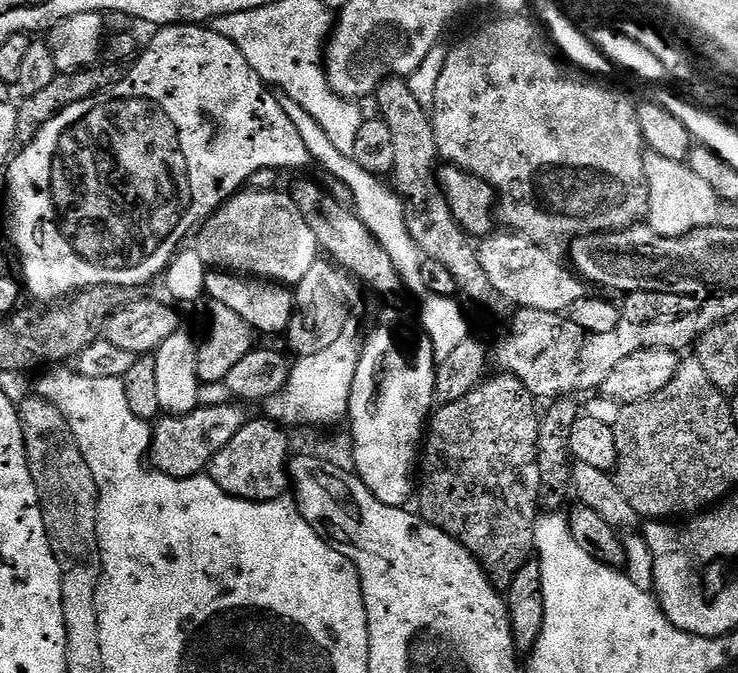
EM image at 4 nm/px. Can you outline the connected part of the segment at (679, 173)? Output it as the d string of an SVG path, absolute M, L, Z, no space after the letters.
M649 151L644 157L644 169L648 183L646 223L649 228L666 238L674 238L696 232L699 228L718 225L721 199L702 178L698 178L698 174L694 174L694 170L687 163L671 161L670 158Z

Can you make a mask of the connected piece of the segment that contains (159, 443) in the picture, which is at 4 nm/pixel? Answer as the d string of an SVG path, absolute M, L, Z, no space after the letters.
M229 403L212 407L198 407L184 416L161 417L153 427L152 443L148 446L151 467L176 480L201 475L227 442L242 430L250 416L239 405Z

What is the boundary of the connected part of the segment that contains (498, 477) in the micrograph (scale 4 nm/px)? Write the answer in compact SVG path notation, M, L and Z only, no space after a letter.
M507 374L489 375L484 383L473 388L470 394L466 394L466 398L458 398L458 402L440 404L431 413L430 423L426 428L426 439L422 444L422 471L418 476L419 515L424 517L426 523L434 525L435 528L446 534L450 534L450 538L454 538L462 546L466 546L466 550L470 550L472 557L484 567L484 573L488 575L488 581L498 590L509 588L511 583L514 582L515 575L522 570L524 564L530 560L534 552L536 542L534 530L538 519L536 503L539 502L540 494L542 494L538 470L539 428L542 416L539 411L536 413L536 404L538 405L537 397L532 396L530 390L526 390L526 386L522 386L522 382L518 382L518 378Z

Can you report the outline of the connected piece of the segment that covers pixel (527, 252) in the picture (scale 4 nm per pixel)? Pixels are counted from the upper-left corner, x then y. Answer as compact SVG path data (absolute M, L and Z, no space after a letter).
M512 230L497 231L478 244L482 270L490 278L490 286L505 301L516 304L517 309L529 308L543 312L567 313L579 300L585 299L586 284L577 278L567 267L563 268L547 248L533 244L527 236L521 236Z

